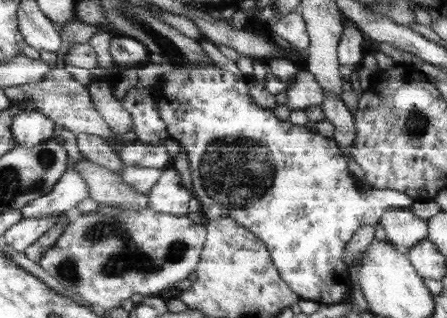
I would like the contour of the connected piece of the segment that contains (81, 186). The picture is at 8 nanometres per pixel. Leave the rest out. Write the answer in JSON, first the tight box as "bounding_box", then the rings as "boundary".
{"bounding_box":[19,161,90,218],"boundary":[[[70,161],[50,193],[29,201],[19,210],[26,218],[54,217],[65,212],[75,212],[78,203],[88,197],[90,190],[87,181],[80,175],[75,163]]]}

